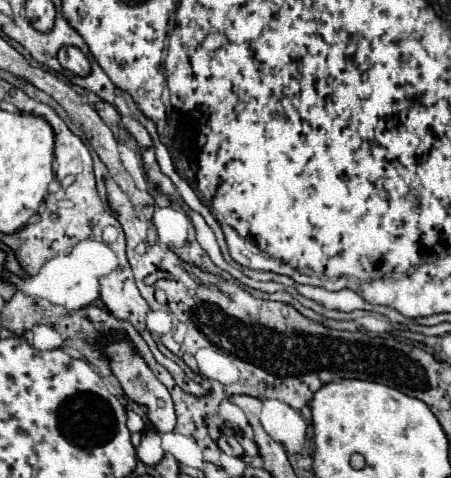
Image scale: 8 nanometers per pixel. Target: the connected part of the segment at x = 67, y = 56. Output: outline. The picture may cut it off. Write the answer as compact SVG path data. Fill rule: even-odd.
M64 46L64 48L60 48L58 60L60 60L60 64L62 64L66 70L70 70L70 72L74 72L74 74L78 74L78 76L86 76L86 74L90 72L90 62L88 62L88 58L86 58L84 52L82 52L80 48L76 48L76 46Z

